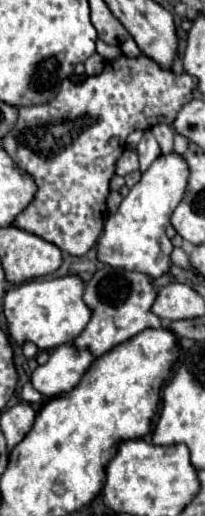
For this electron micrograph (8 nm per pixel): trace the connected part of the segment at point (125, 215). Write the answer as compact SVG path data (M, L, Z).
M177 152L161 154L143 172L141 180L123 198L119 210L107 216L105 234L97 240L97 258L113 268L145 272L151 278L159 278L171 270L173 244L165 234L173 210L179 206L189 178L189 166Z

